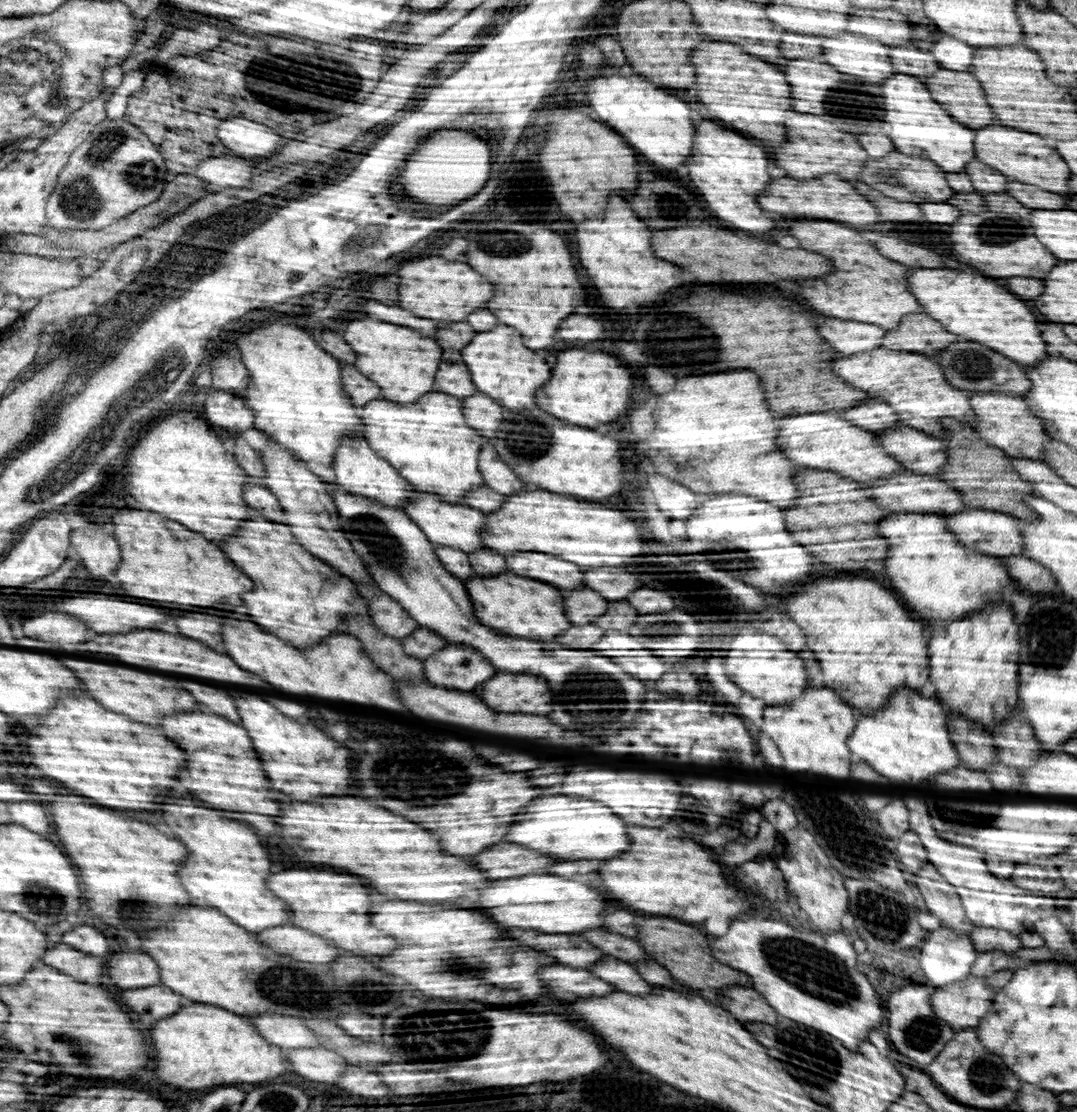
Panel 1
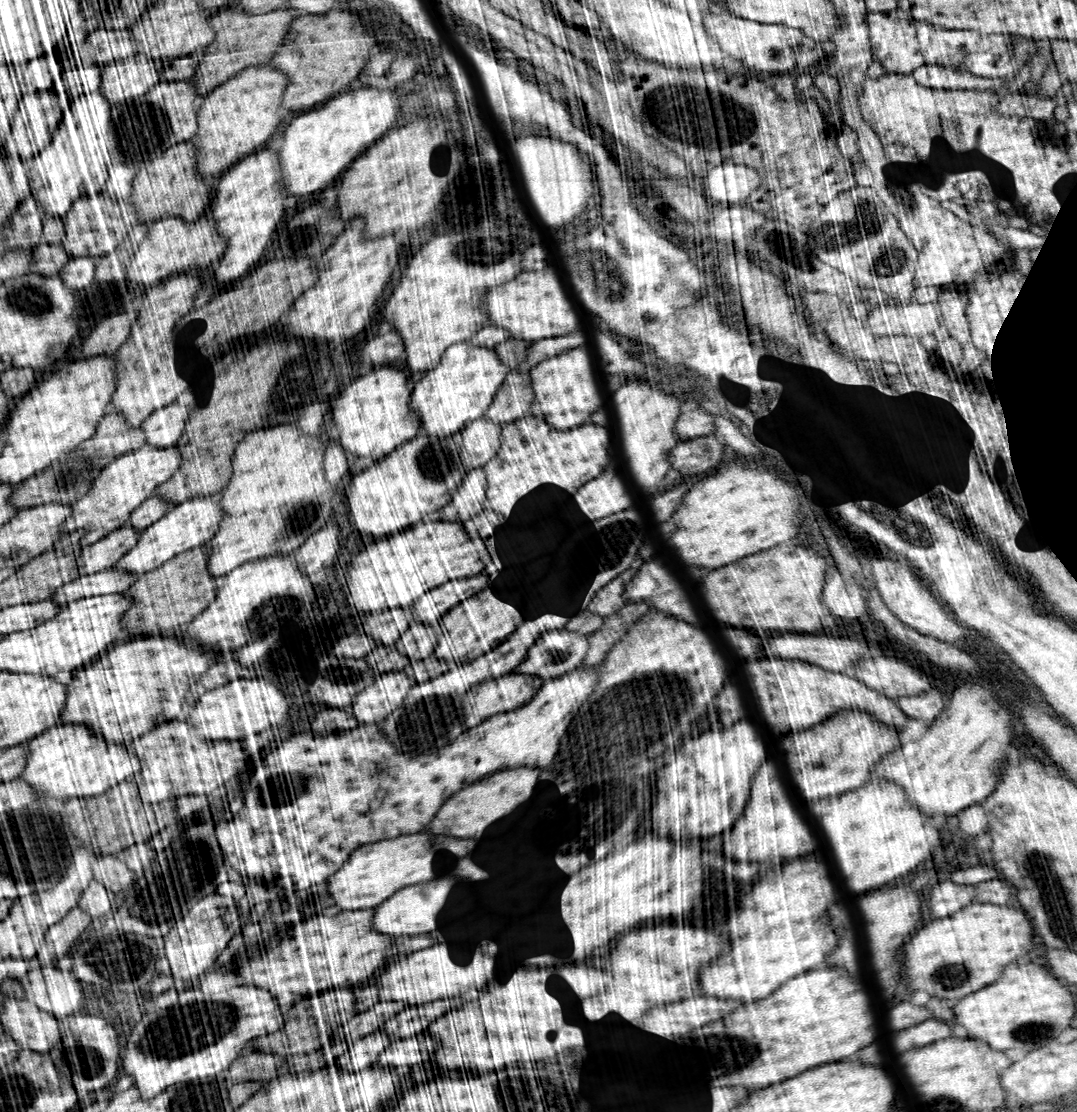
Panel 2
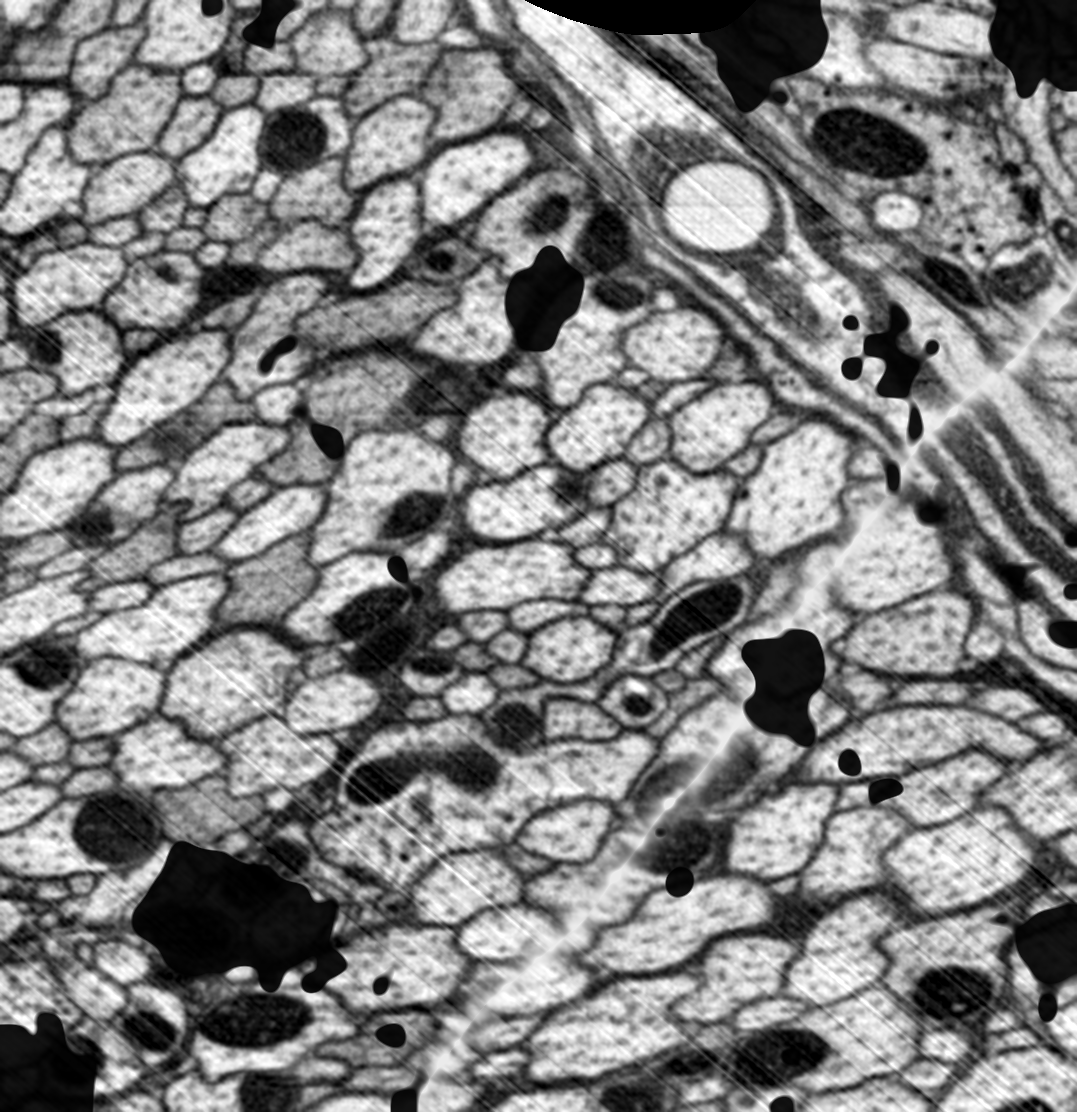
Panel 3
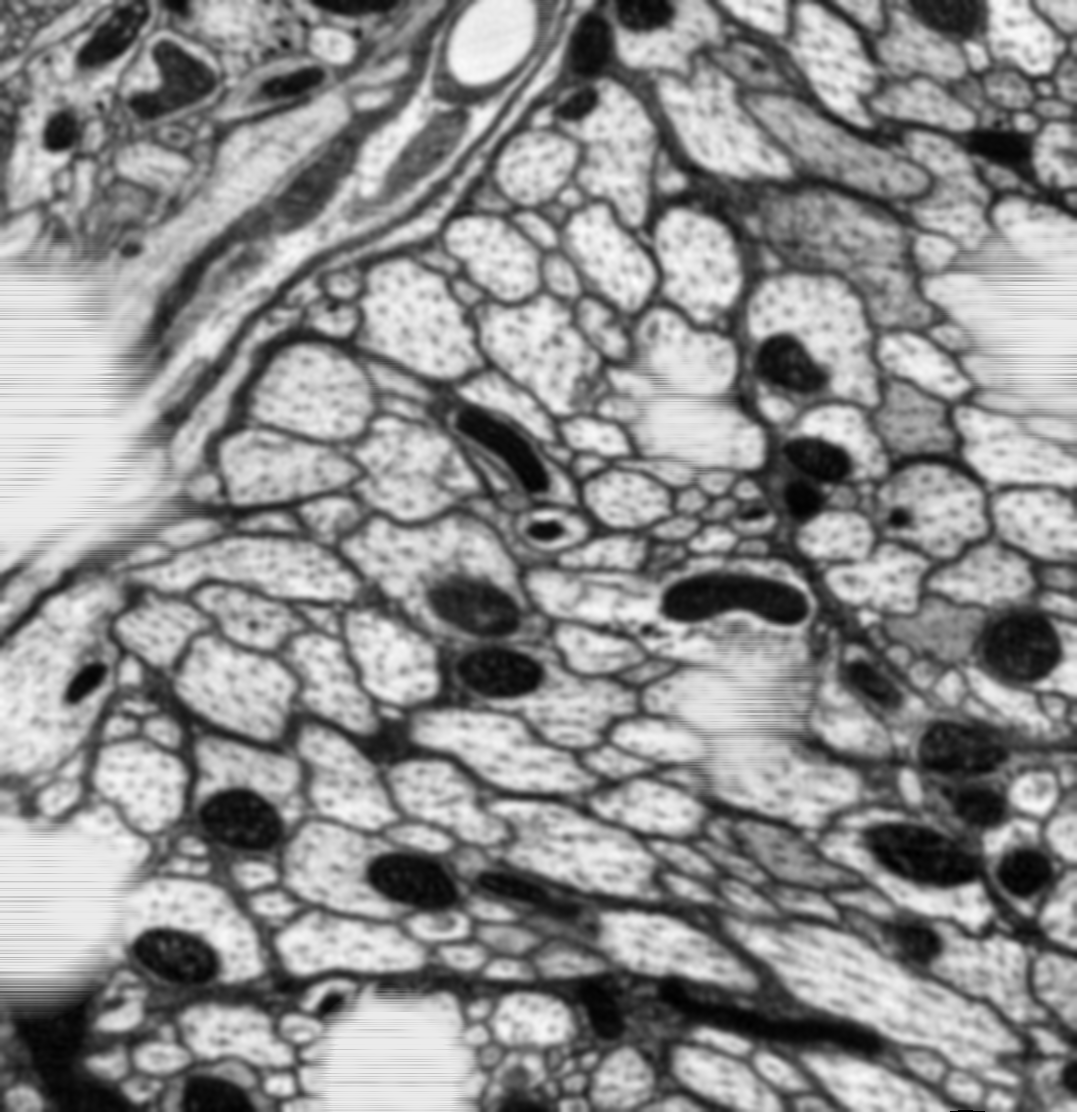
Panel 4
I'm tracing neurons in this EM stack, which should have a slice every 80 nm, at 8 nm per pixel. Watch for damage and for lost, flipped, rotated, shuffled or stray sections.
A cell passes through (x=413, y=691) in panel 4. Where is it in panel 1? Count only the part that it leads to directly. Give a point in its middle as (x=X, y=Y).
(x=301, y=763)

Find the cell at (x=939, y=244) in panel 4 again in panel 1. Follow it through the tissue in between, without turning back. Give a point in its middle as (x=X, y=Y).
(x=850, y=338)

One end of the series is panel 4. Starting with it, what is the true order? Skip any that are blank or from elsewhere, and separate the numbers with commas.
4, 3, 2, 1

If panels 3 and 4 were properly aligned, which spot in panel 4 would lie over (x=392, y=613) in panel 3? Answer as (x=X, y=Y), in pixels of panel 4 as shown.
(x=790, y=461)

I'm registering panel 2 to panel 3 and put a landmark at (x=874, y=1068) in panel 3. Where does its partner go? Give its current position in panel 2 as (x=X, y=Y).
(x=807, y=1061)

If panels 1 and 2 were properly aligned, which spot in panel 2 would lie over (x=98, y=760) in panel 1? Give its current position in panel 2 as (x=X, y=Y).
(x=876, y=839)

